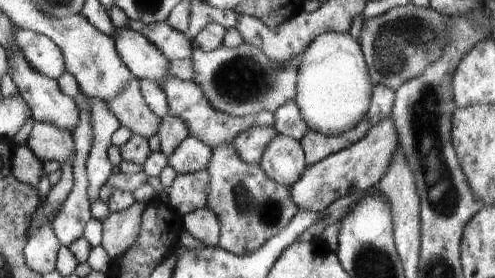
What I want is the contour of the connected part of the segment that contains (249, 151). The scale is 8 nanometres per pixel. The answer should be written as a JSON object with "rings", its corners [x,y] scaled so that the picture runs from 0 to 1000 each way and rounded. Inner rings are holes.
{"rings":[[[554,453],[513,457],[477,493],[473,525],[481,561],[503,594],[525,594],[545,507],[564,482]]]}

